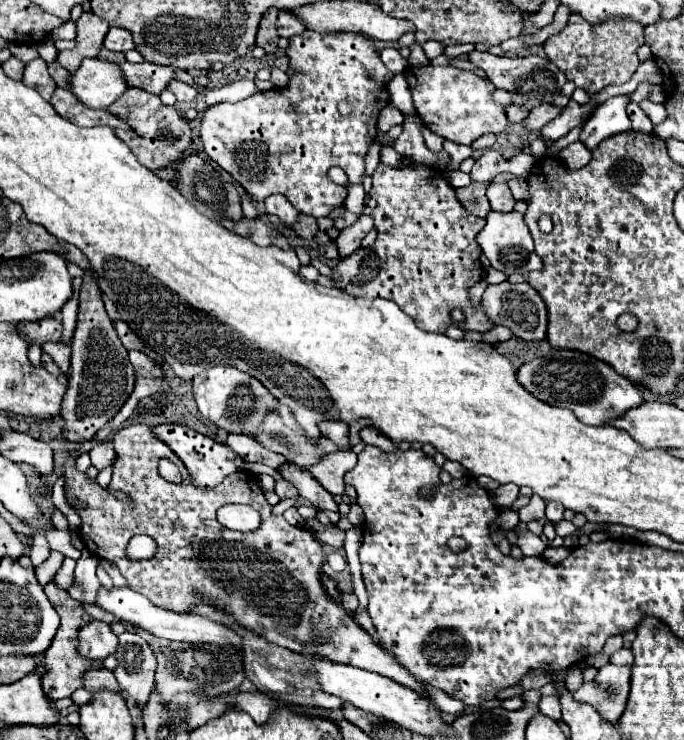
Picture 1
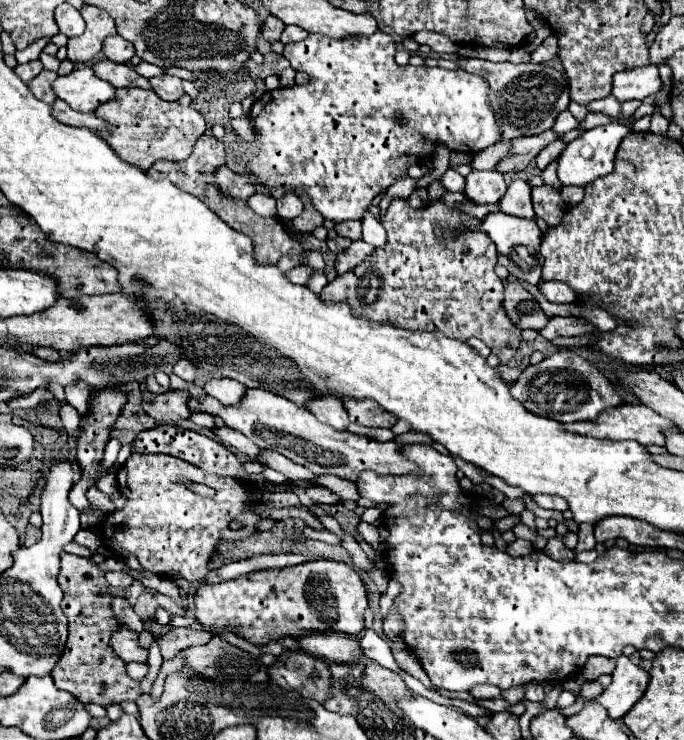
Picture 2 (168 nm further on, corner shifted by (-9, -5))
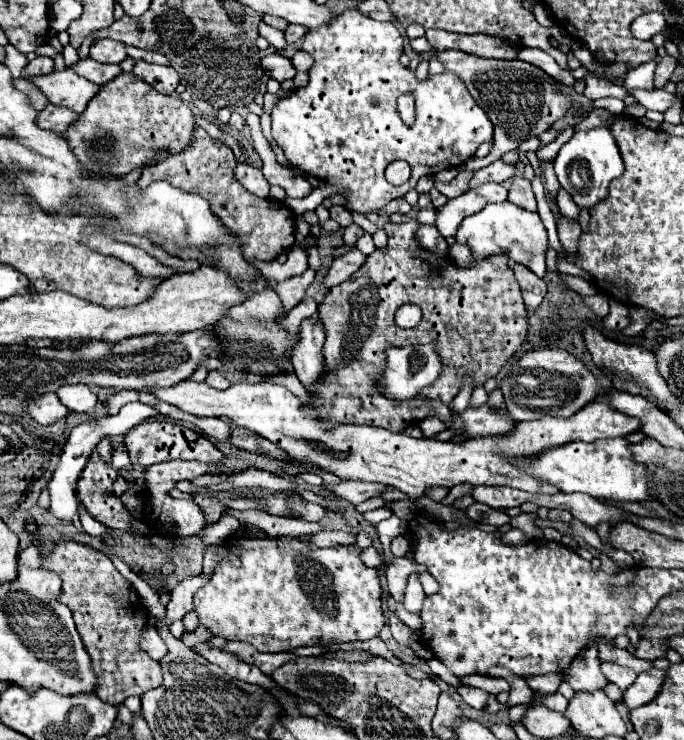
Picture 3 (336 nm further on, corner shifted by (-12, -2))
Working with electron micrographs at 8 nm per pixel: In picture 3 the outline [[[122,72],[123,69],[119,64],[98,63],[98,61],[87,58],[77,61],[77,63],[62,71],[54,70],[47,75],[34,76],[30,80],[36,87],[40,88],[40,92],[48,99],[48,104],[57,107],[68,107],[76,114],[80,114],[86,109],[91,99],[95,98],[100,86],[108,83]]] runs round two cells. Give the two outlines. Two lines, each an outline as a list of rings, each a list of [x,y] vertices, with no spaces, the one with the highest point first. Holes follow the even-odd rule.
[[[89,58],[77,61],[74,65],[69,66],[69,69],[96,85],[104,85],[123,72],[119,64],[98,63],[98,61]]]
[[[69,67],[62,71],[54,70],[47,75],[34,76],[30,80],[40,88],[40,92],[48,99],[48,104],[68,107],[76,114],[86,109],[101,86],[76,75]]]

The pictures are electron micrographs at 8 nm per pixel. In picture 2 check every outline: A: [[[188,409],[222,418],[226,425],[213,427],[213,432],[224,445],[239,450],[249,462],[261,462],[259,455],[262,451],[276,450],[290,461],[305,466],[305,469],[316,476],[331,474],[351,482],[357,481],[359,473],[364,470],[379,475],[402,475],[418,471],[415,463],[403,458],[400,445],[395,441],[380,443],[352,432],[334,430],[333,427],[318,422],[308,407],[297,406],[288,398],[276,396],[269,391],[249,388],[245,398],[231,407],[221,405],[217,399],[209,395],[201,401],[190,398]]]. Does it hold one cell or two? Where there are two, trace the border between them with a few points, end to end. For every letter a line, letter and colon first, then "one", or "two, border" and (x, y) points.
A: two, border (226, 425), (240, 431), (262, 450)

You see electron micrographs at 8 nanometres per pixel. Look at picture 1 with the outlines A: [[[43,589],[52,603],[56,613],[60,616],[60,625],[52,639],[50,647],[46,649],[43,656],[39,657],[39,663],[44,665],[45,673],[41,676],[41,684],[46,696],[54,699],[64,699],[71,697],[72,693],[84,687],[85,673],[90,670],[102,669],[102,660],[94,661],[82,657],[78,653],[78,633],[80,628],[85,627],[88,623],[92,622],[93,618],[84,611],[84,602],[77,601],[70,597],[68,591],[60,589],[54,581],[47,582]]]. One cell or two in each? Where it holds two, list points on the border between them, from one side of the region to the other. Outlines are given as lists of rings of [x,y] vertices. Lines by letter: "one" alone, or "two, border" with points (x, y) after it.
A: one

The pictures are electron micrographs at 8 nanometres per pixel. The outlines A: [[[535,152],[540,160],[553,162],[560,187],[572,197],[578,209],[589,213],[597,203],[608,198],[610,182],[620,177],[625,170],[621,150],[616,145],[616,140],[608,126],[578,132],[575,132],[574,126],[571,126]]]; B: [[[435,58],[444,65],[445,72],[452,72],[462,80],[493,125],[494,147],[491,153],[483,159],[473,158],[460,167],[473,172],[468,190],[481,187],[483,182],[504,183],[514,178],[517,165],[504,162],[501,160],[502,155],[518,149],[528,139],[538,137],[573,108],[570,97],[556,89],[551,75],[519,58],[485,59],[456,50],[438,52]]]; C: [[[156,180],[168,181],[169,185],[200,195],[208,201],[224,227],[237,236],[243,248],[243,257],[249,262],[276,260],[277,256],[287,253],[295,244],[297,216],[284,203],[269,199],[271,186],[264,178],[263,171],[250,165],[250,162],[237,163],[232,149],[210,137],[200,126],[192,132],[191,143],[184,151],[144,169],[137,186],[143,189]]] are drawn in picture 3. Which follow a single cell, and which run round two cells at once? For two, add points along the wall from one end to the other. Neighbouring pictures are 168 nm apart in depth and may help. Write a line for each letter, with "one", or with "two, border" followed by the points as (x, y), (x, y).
A: two, border (576, 132), (561, 147), (551, 160)
B: two, border (500, 159), (498, 158), (472, 171)
C: two, border (237, 163), (233, 171), (235, 178), (253, 194), (268, 198)

